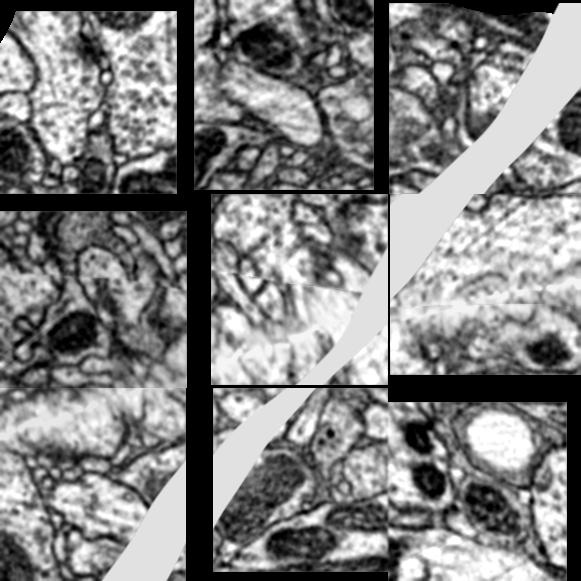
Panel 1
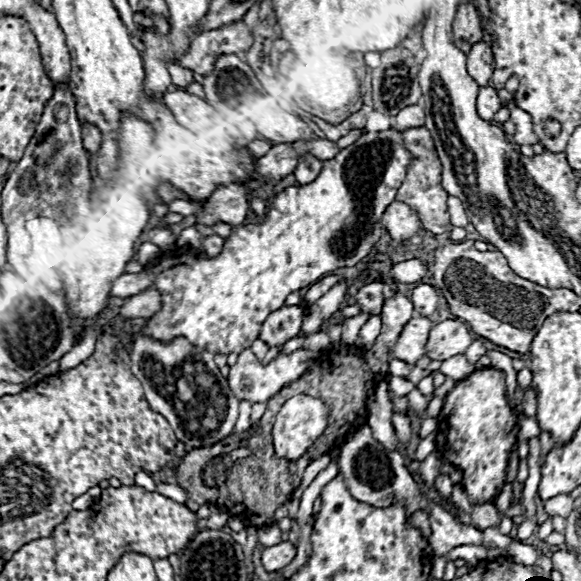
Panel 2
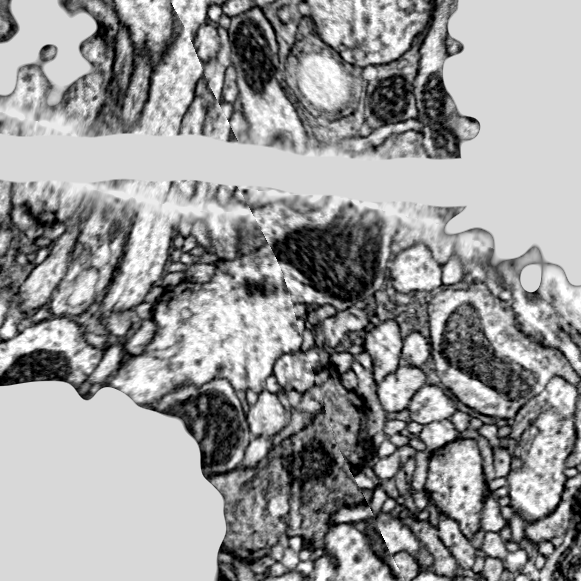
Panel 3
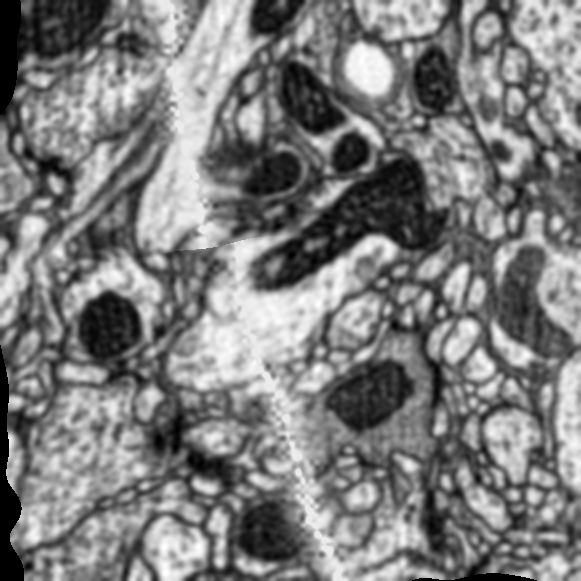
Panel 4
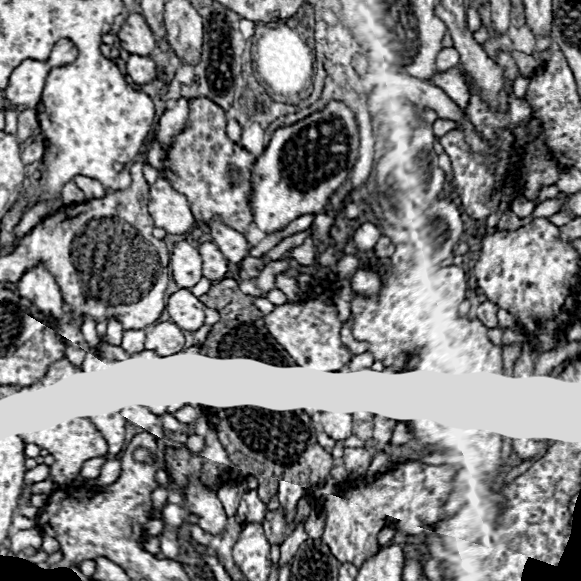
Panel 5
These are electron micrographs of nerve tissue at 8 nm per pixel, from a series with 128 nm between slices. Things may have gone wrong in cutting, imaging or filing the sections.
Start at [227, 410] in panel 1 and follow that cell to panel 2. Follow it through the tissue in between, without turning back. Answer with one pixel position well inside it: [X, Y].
[427, 300]

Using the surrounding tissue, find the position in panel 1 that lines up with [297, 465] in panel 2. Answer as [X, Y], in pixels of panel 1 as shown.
[74, 268]

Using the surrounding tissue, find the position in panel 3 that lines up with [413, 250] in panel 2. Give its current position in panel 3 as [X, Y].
[412, 303]

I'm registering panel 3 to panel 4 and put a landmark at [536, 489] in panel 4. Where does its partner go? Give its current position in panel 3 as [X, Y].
[485, 533]

